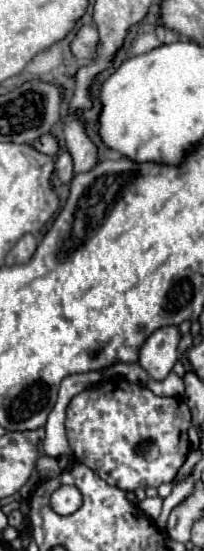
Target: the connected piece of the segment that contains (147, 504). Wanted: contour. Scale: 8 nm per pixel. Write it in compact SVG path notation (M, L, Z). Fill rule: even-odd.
M159 496L155 498L146 498L143 501L140 502L139 507L141 511L143 511L143 514L147 517L156 520L162 509L163 499L161 499Z

